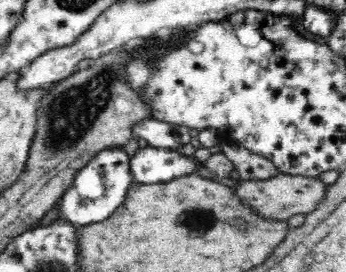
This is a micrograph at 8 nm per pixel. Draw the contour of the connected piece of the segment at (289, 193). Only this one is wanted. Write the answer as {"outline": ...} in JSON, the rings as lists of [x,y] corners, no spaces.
{"outline":[[[280,174],[268,179],[239,180],[234,187],[235,198],[240,206],[246,207],[259,218],[288,221],[298,214],[308,214],[318,207],[328,185],[318,181],[317,177]]]}

